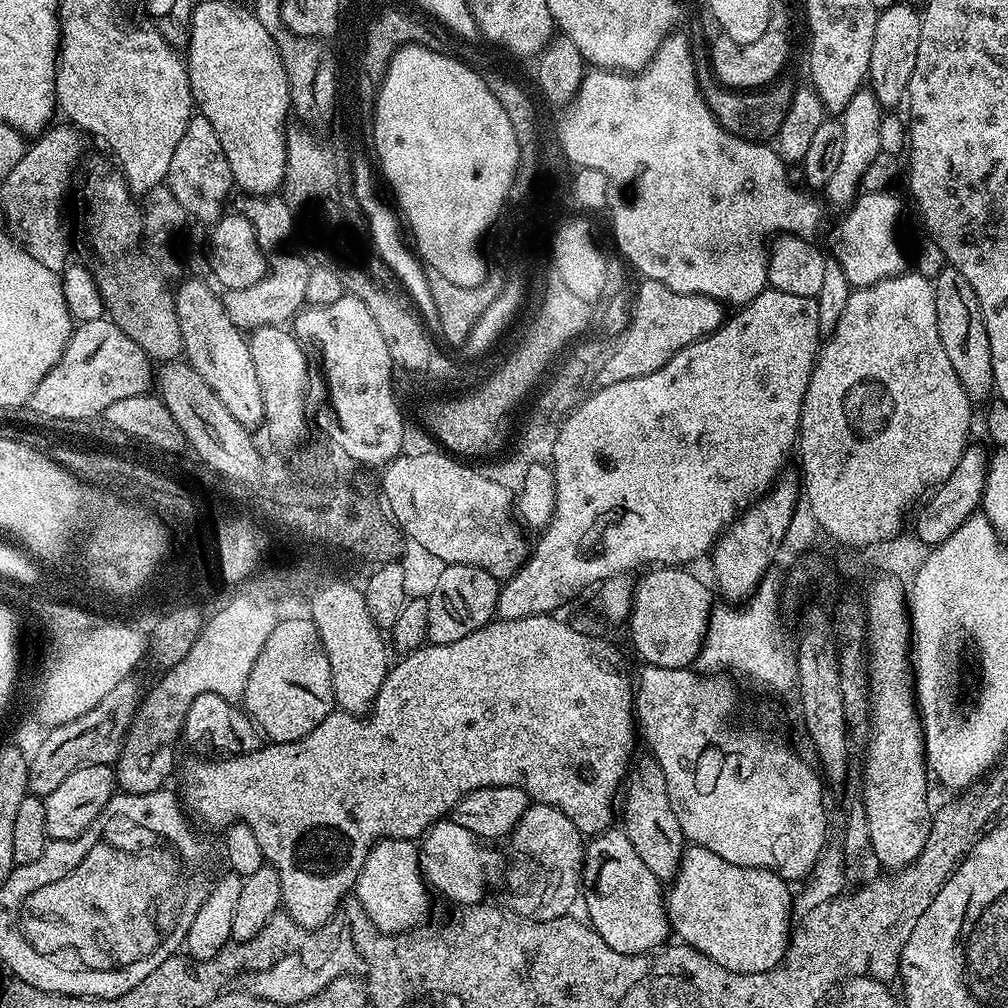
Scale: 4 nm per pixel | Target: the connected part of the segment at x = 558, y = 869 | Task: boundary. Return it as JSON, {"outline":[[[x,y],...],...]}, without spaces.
{"outline":[[[531,803],[510,834],[510,870],[506,874],[506,892],[513,908],[521,919],[552,921],[569,915],[579,901],[583,887],[585,837],[566,814],[549,804]]]}

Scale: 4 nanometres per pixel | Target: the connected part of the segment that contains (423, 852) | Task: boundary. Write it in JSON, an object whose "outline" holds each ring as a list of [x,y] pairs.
{"outline":[[[451,818],[433,824],[419,841],[421,872],[433,889],[438,888],[446,899],[453,900],[453,905],[479,904],[485,899],[484,852],[476,844],[478,837]]]}

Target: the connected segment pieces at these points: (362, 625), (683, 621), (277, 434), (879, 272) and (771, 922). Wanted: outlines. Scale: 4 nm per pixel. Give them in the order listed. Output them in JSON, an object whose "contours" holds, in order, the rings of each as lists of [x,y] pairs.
{"contours":[[[[332,580],[329,584],[322,585],[312,596],[310,619],[316,625],[330,658],[339,711],[367,713],[376,700],[378,690],[382,690],[382,682],[388,677],[390,659],[388,660],[388,648],[384,645],[385,633],[374,622],[363,591],[344,580]]],[[[656,566],[635,585],[632,594],[632,612],[628,615],[626,627],[632,635],[632,644],[644,664],[659,668],[692,668],[704,645],[708,633],[708,619],[712,617],[713,589],[703,584],[694,573],[684,566]]],[[[278,324],[251,329],[247,341],[250,358],[254,358],[254,370],[258,370],[258,386],[262,386],[264,424],[268,428],[268,436],[278,447],[296,450],[308,432],[308,412],[304,409],[308,404],[305,345],[287,327]]],[[[864,192],[857,195],[854,203],[843,213],[840,225],[836,228],[836,237],[832,240],[832,252],[835,263],[846,274],[849,285],[853,289],[865,288],[874,282],[882,282],[888,276],[898,276],[905,271],[904,252],[896,241],[896,223],[900,220],[900,200],[887,192]]],[[[692,844],[685,849],[679,872],[666,892],[669,927],[681,943],[697,949],[724,969],[742,974],[765,972],[778,966],[788,949],[790,929],[794,924],[792,892],[788,888],[791,888],[789,881],[768,868],[734,866],[714,851]]]]}

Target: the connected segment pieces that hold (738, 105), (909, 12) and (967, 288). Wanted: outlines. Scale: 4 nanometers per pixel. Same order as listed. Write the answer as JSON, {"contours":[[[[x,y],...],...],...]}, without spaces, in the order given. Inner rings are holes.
{"contours":[[[[707,55],[695,57],[696,61],[696,85],[700,87],[700,93],[704,96],[706,106],[714,114],[714,118],[730,134],[734,134],[743,140],[757,142],[775,141],[782,126],[782,118],[790,110],[793,85],[773,82],[759,90],[733,90],[725,88],[715,76],[712,75],[712,65]]],[[[893,2],[876,17],[874,46],[870,50],[870,66],[867,83],[876,95],[881,109],[892,110],[895,104],[903,105],[908,95],[910,74],[914,74],[914,62],[918,58],[921,13],[911,3]]],[[[945,266],[934,278],[934,302],[938,314],[938,338],[942,338],[942,346],[946,346],[946,358],[950,358],[950,366],[954,366],[958,374],[958,382],[962,382],[969,400],[987,401],[994,392],[992,355],[982,306],[978,306],[974,286],[970,286],[956,268]]]]}

